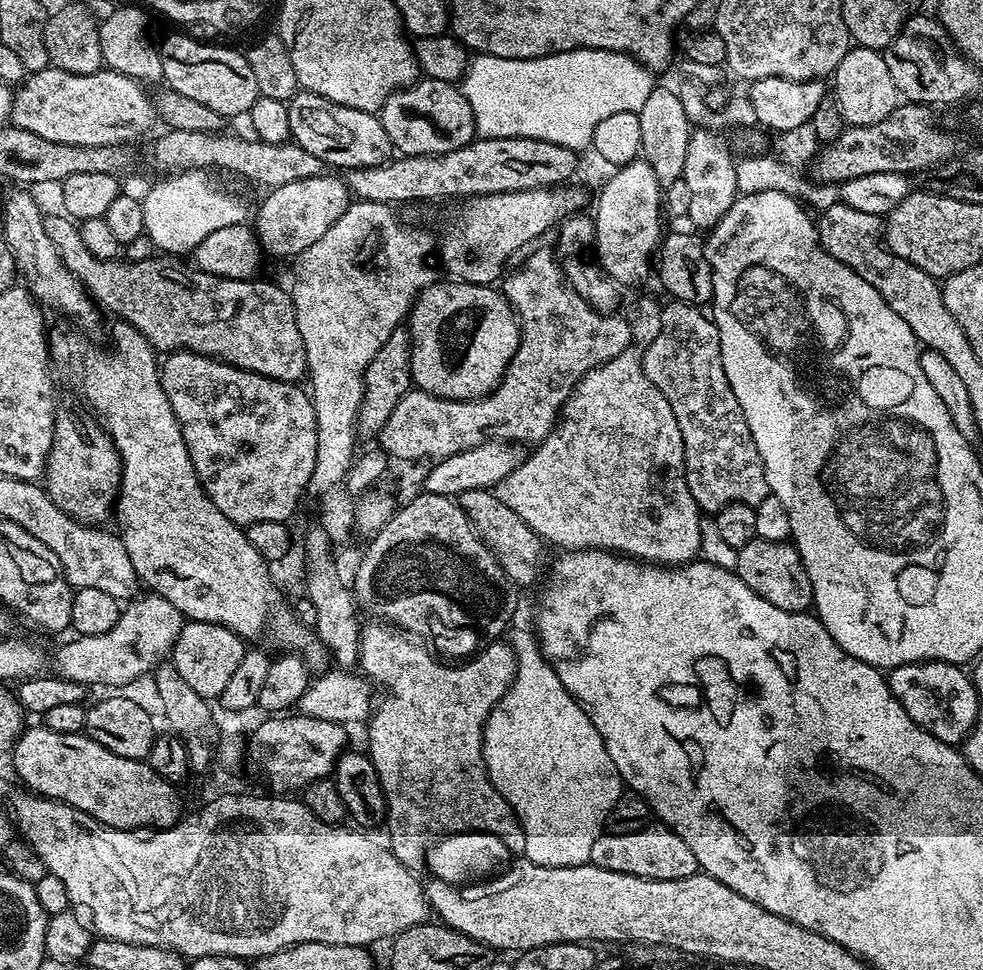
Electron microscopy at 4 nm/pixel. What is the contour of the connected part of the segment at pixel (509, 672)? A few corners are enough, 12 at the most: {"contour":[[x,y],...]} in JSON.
{"contour":[[387,622],[358,668],[388,693],[367,721],[386,843],[489,832],[523,853],[484,764],[513,645],[457,668]]}

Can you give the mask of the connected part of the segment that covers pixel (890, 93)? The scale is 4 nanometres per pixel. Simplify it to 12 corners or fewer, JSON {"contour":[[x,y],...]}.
{"contour":[[851,47],[832,75],[851,127],[876,125],[902,102],[884,56]]}

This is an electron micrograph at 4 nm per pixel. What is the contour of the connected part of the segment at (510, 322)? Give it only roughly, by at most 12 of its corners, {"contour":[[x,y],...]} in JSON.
{"contour":[[444,278],[406,317],[411,383],[493,392],[520,345],[496,286]]}

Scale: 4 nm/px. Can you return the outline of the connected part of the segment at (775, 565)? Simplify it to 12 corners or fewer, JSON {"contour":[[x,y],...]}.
{"contour":[[754,538],[737,548],[737,576],[770,606],[813,607],[796,545]]}

